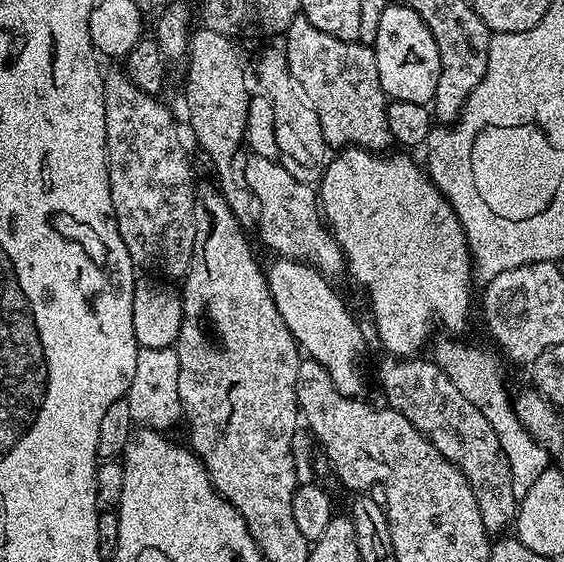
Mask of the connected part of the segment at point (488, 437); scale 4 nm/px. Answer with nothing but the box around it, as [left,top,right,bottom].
[381,356,519,535]

